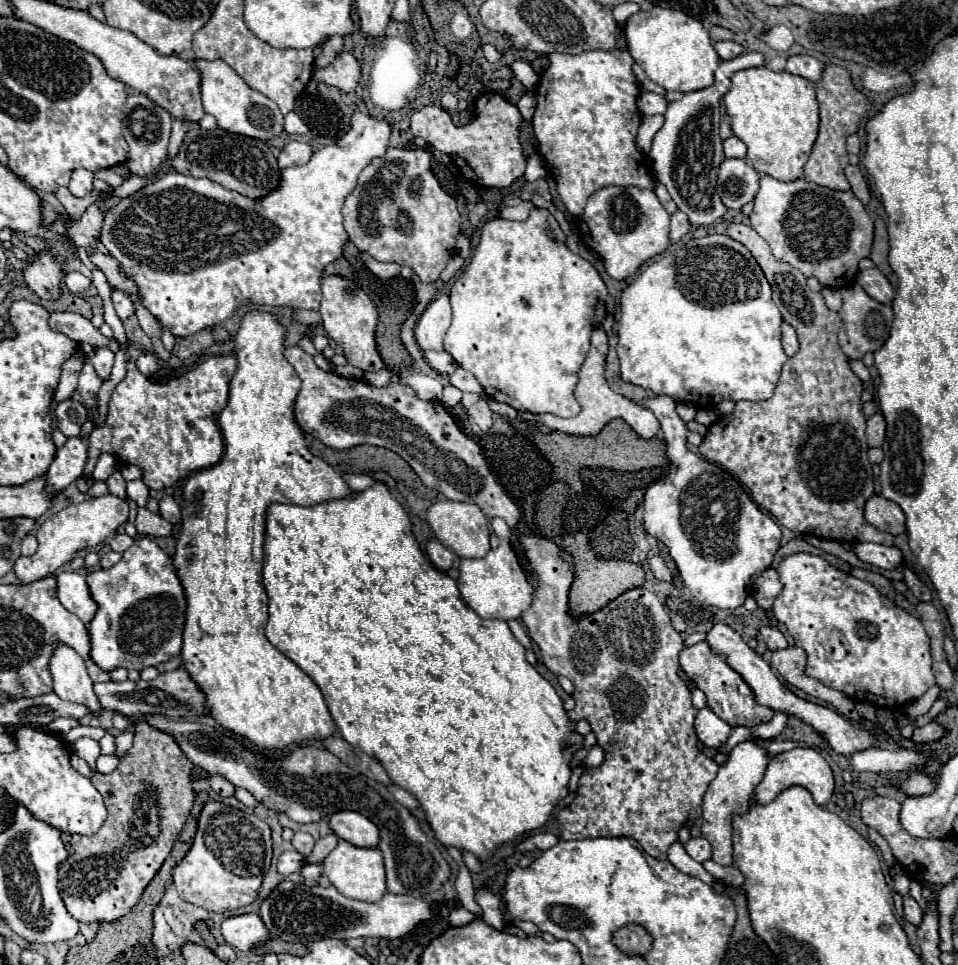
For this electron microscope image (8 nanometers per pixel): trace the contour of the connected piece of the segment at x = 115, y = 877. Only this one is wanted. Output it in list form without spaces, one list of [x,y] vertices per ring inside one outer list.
[[[148,722],[136,724],[134,744],[128,754],[120,760],[120,766],[112,774],[94,774],[92,782],[96,790],[104,796],[108,818],[104,826],[94,836],[78,836],[74,834],[70,840],[70,856],[58,870],[58,888],[68,912],[78,922],[116,922],[118,918],[126,916],[138,898],[142,896],[144,888],[150,884],[154,874],[160,870],[162,862],[172,850],[174,840],[182,832],[182,826],[192,810],[195,801],[195,792],[192,790],[190,774],[194,764],[182,754],[180,746],[174,738]]]

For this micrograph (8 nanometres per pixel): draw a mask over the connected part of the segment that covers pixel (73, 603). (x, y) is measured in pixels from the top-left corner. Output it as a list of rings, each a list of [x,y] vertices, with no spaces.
[[[60,572],[58,576],[58,600],[60,604],[88,624],[96,612],[96,602],[90,596],[84,572]]]

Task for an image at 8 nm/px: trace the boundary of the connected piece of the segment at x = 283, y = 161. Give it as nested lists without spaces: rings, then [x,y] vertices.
[[[288,142],[282,148],[280,156],[278,156],[278,166],[280,168],[288,168],[288,166],[294,166],[294,164],[302,166],[310,158],[312,158],[312,148],[308,144],[304,144],[304,142]]]

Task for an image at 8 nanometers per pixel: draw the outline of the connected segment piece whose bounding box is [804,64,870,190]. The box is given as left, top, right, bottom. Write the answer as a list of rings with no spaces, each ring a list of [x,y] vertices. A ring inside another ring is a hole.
[[[834,64],[826,66],[822,80],[816,84],[816,88],[818,88],[818,102],[820,102],[820,134],[804,166],[804,178],[832,190],[850,190],[850,184],[844,176],[844,168],[848,164],[846,138],[858,132],[860,120],[870,110],[870,102],[860,90],[852,86],[848,70],[842,66],[834,66]]]

